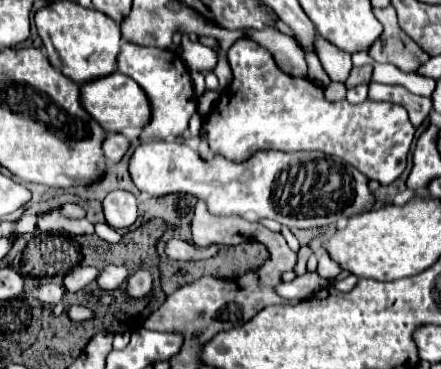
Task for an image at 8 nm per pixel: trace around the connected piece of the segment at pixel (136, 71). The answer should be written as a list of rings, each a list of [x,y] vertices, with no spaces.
[[[123,40],[117,70],[121,74],[131,76],[149,96],[151,100],[151,122],[143,128],[141,138],[161,138],[161,140],[175,140],[177,136],[185,134],[189,118],[197,112],[197,96],[193,90],[191,74],[177,50],[163,50],[163,48],[149,48],[149,46],[133,46],[133,42]]]

